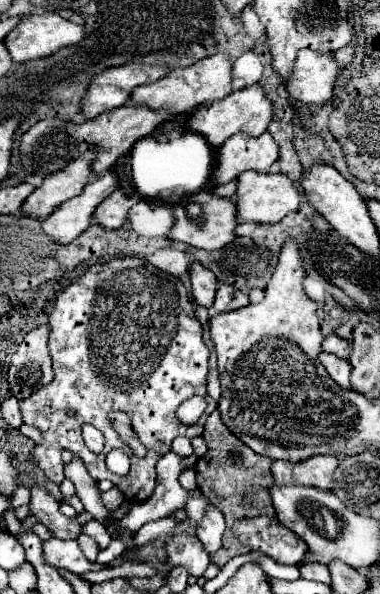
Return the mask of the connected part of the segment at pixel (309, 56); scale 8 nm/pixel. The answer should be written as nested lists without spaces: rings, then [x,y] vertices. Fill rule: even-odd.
[[[302,50],[298,52],[294,64],[294,84],[290,84],[288,92],[302,104],[326,104],[334,98],[340,72],[342,68],[332,54]]]

